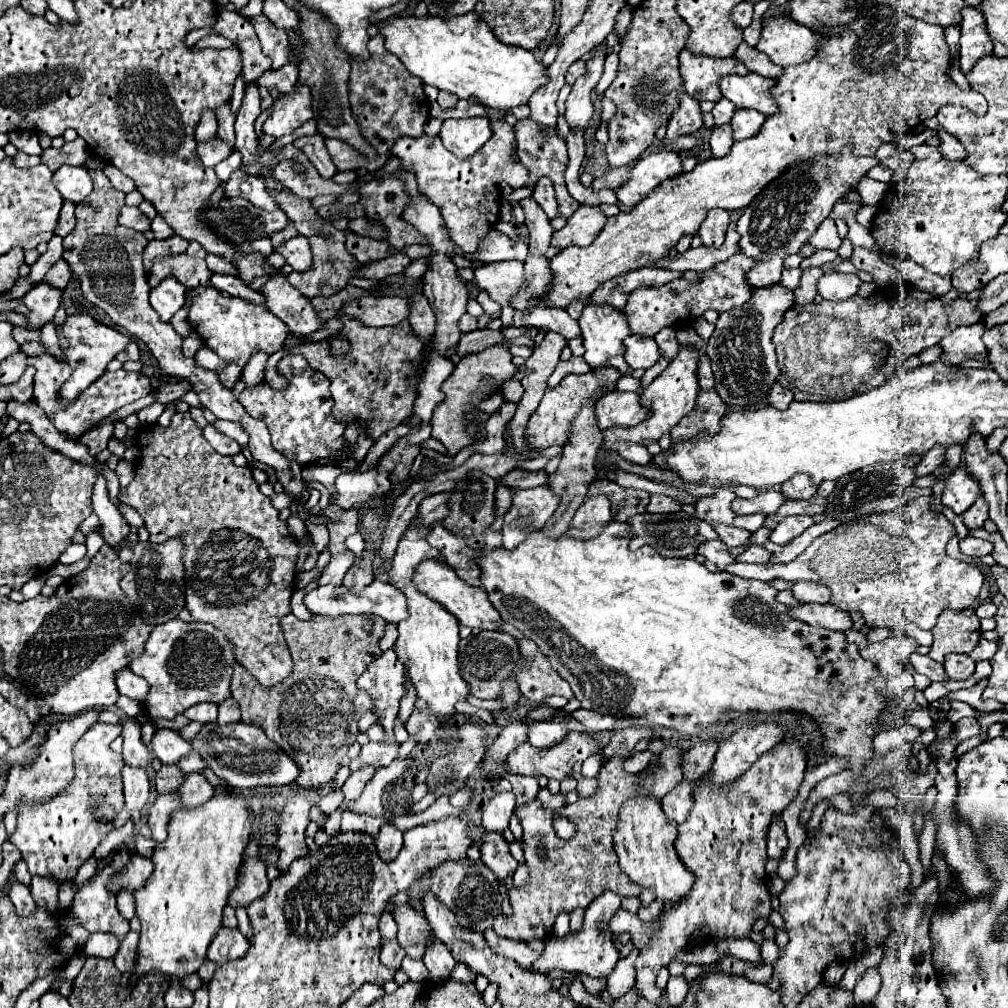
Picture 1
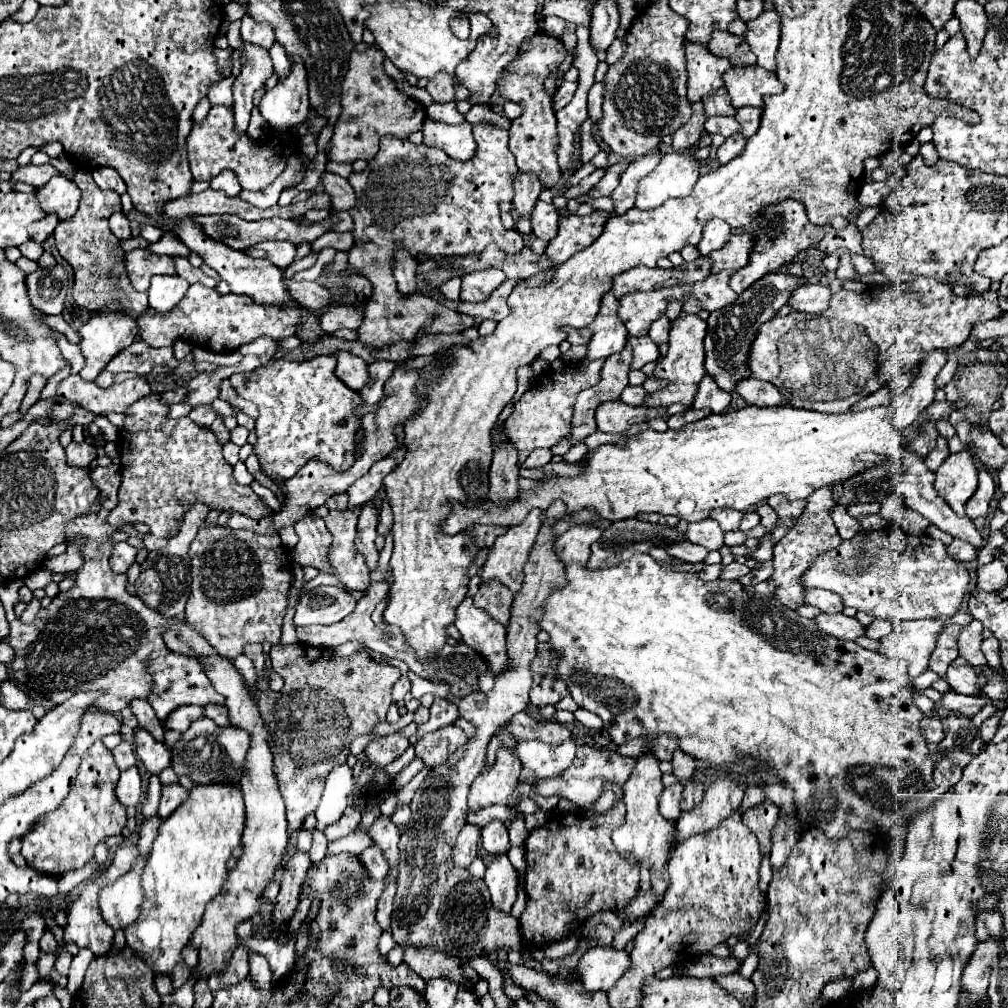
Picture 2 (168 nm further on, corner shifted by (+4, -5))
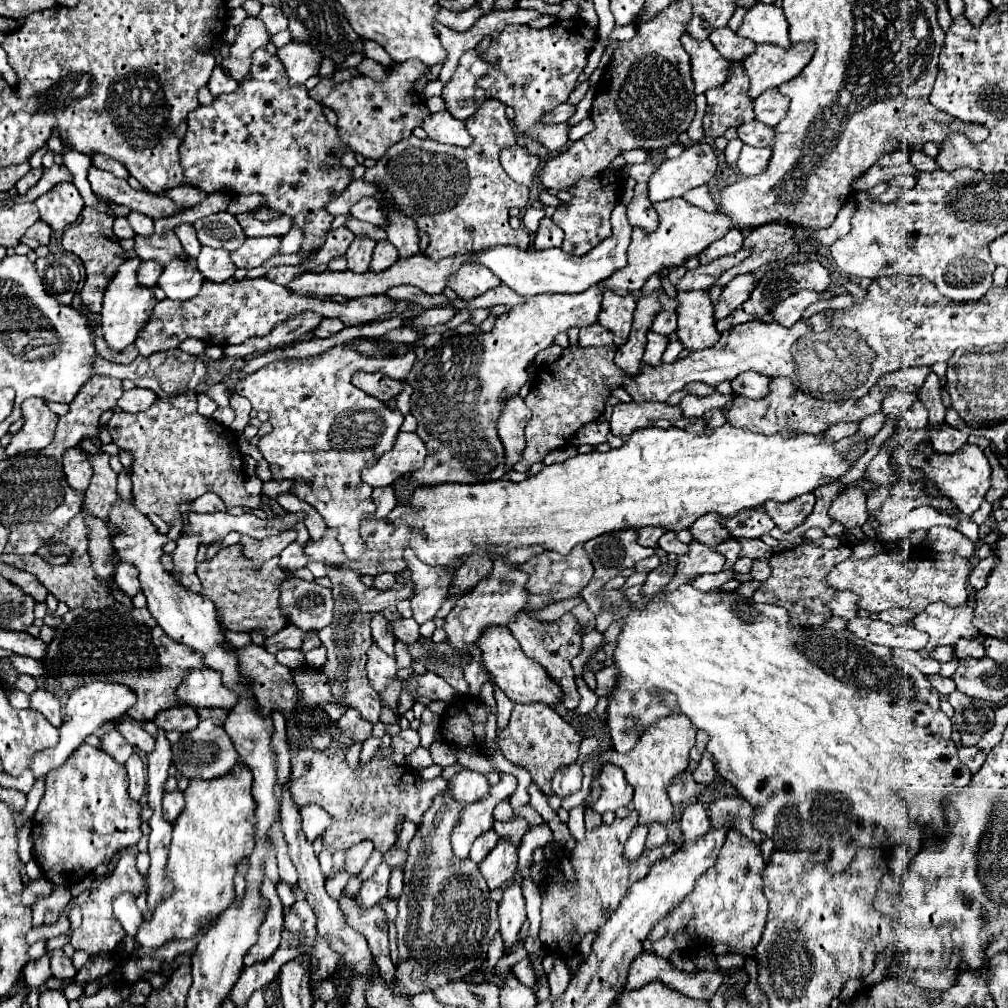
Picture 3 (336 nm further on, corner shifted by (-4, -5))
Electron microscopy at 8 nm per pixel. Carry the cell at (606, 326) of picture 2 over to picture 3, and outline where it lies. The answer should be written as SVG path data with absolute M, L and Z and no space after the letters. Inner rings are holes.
M606 292L602 300L602 310L598 314L598 322L614 332L614 344L626 344L632 326L632 314L636 310L636 296L634 294L614 294Z

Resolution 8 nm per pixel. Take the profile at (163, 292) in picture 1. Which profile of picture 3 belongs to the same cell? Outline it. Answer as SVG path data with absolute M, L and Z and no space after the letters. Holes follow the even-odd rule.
M174 258L170 264L164 266L162 278L158 278L158 286L170 300L190 300L198 294L204 280L206 278L200 274L194 258Z

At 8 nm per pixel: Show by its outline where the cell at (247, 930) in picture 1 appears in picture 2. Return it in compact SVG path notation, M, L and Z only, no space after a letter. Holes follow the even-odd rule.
M250 952L250 976L256 982L256 986L260 986L260 988L268 990L274 984L268 960L260 952Z

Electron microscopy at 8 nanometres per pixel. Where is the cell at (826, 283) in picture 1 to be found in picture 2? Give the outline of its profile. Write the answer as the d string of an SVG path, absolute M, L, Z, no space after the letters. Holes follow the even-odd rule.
M804 284L798 286L788 304L792 308L796 308L798 312L808 312L808 314L820 314L822 310L826 310L826 306L830 306L830 298L832 298L832 290L830 286L822 286L822 284Z

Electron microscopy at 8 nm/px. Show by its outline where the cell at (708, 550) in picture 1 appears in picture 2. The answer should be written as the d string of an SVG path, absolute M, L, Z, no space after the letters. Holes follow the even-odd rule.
M676 542L668 548L668 554L674 556L674 558L680 558L684 562L704 562L706 556L708 556L708 550L704 546L698 546L698 544L692 544L692 542Z

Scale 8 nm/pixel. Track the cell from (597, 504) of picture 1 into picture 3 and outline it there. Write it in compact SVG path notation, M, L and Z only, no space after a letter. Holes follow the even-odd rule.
M576 546L570 554L562 556L556 552L544 552L538 554L534 558L530 558L528 562L518 566L522 572L528 574L528 582L526 582L526 592L536 592L536 594L548 594L552 598L552 602L560 602L566 598L574 598L582 592L582 588L590 582L592 578L592 562L584 550L584 546Z

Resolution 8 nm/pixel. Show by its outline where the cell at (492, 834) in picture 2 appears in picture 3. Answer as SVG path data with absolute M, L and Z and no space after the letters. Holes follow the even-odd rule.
M500 840L498 846L478 864L480 874L486 878L486 884L490 890L506 886L516 874L518 864L518 852L516 846L508 840Z

